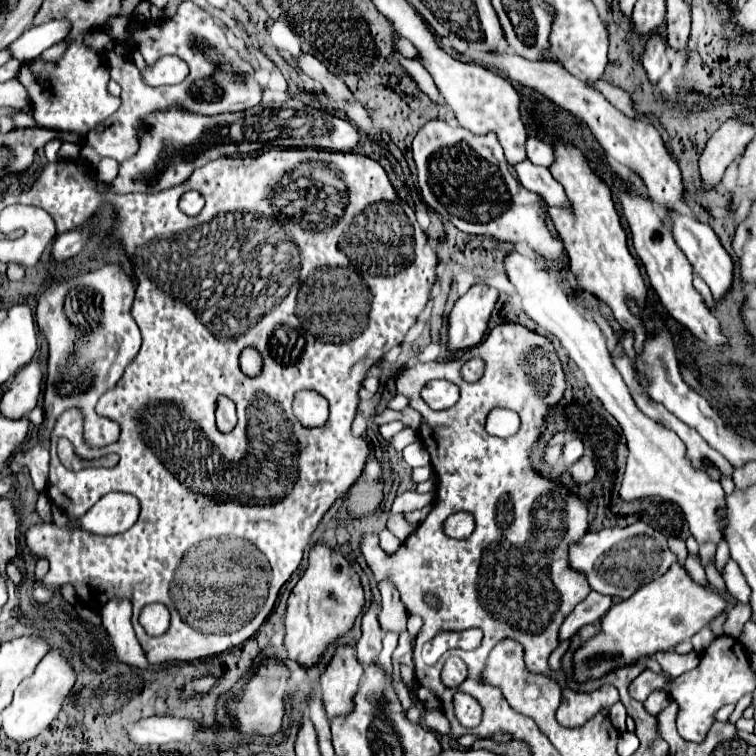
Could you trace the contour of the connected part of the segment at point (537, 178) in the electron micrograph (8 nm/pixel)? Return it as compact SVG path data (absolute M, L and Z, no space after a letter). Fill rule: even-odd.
M520 161L514 165L514 171L520 179L520 183L546 201L546 205L556 205L556 207L568 207L568 199L560 183L550 175L548 167L538 167L530 161Z

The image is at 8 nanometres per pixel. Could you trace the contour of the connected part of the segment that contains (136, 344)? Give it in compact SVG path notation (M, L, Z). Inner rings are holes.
M108 263L78 277L52 281L36 301L36 321L44 333L50 359L44 391L44 413L62 413L70 407L80 407L84 413L84 437L90 445L102 447L114 443L120 435L120 425L96 413L98 399L116 385L126 365L140 349L140 331L130 317L130 305L136 289L135 280L120 265ZM70 363L78 365L80 373L90 373L92 383L62 383Z

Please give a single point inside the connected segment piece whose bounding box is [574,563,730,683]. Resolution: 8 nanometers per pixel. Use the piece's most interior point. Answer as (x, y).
(660, 615)

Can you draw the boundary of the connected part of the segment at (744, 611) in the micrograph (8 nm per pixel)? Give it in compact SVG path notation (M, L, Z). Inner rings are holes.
M736 603L724 621L724 635L740 637L744 623L752 616L752 609L749 604Z

